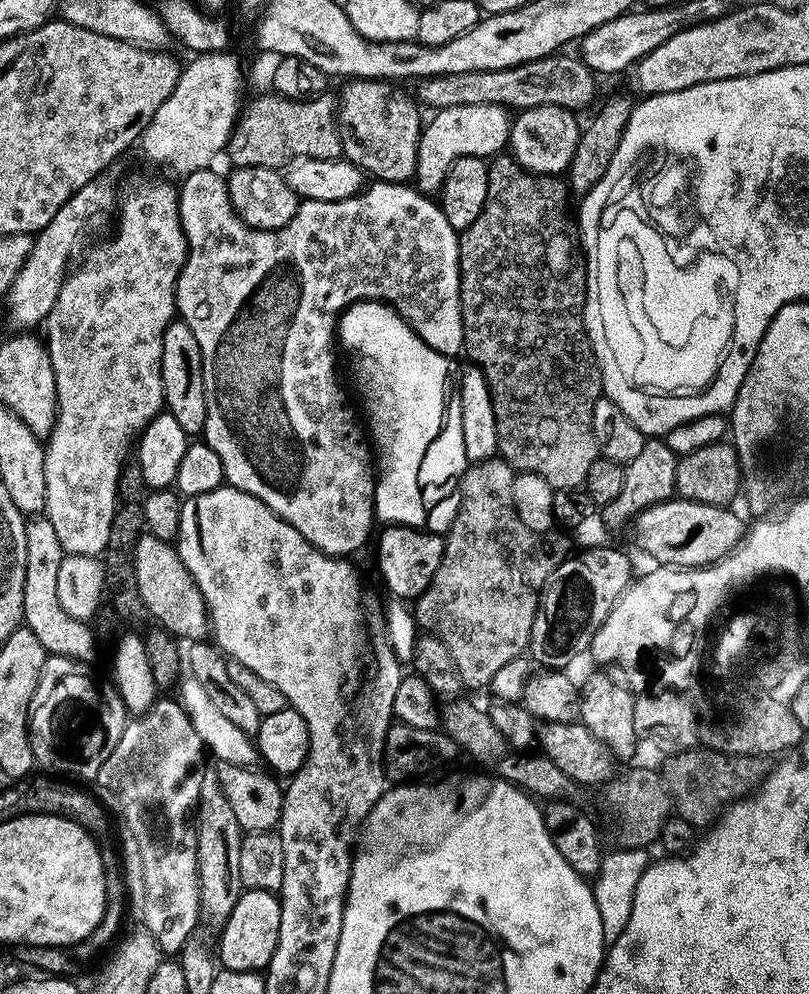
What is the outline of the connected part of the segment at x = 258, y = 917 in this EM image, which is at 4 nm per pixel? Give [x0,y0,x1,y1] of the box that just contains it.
[218,889,282,972]

